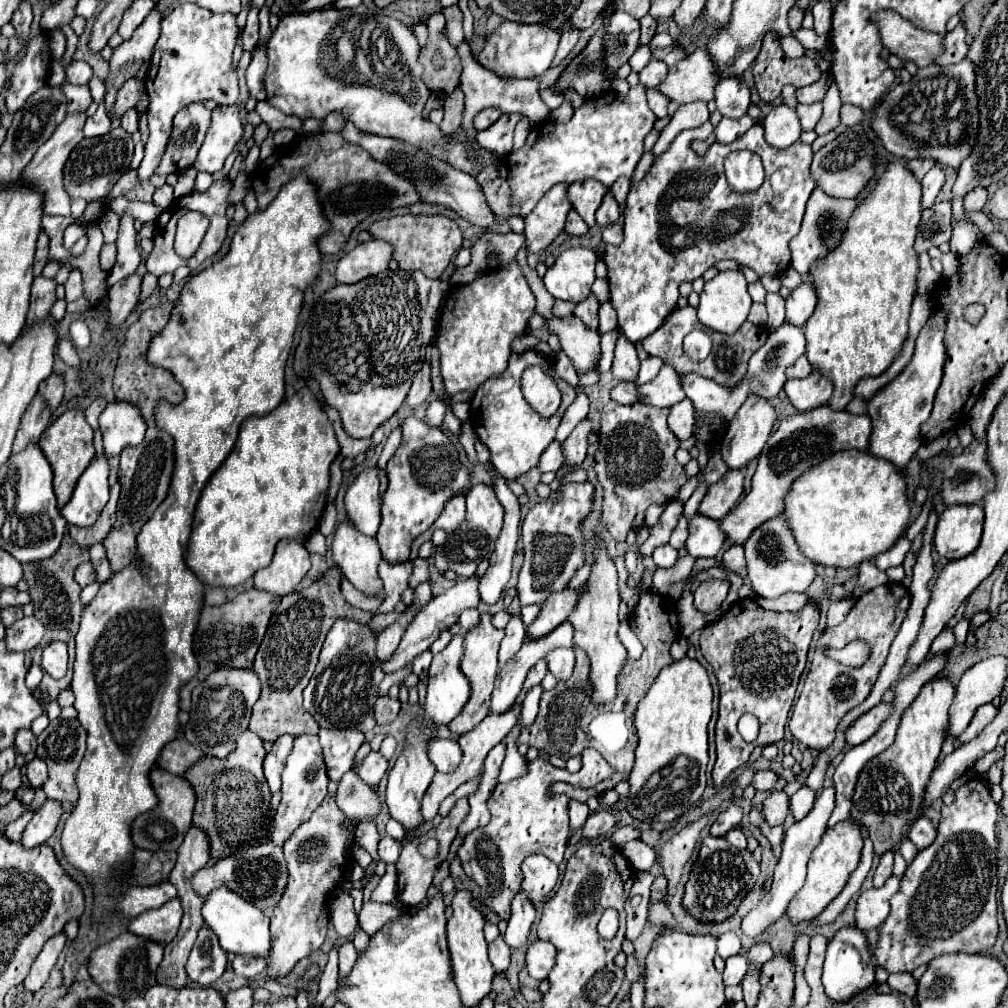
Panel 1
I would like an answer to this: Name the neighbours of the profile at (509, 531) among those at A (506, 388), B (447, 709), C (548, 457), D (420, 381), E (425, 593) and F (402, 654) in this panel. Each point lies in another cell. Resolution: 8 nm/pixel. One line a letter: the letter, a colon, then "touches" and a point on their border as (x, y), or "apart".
A: touches (503, 477)
B: apart
C: apart
D: apart
E: apart
F: touches (477, 589)

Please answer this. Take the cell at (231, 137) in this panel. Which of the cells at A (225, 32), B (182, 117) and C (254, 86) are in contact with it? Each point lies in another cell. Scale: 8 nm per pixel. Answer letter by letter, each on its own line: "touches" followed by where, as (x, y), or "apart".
A: touches (226, 104)
B: touches (203, 138)
C: apart

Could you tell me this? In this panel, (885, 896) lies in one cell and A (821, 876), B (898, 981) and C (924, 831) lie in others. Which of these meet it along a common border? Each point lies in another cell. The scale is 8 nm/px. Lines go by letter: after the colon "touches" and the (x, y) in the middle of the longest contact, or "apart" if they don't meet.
A: apart
B: apart
C: apart

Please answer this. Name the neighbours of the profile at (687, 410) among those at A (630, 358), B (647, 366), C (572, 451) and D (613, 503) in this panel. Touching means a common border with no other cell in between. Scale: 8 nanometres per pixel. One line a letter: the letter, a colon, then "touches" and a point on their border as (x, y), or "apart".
A: apart
B: apart
C: apart
D: touches (670, 428)

